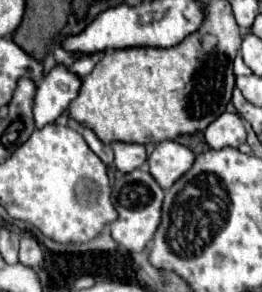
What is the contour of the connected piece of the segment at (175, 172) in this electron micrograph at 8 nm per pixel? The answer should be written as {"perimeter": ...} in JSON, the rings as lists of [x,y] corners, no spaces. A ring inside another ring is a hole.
{"perimeter":[[[160,141],[148,157],[150,173],[162,189],[170,189],[194,163],[194,153],[178,141]]]}

